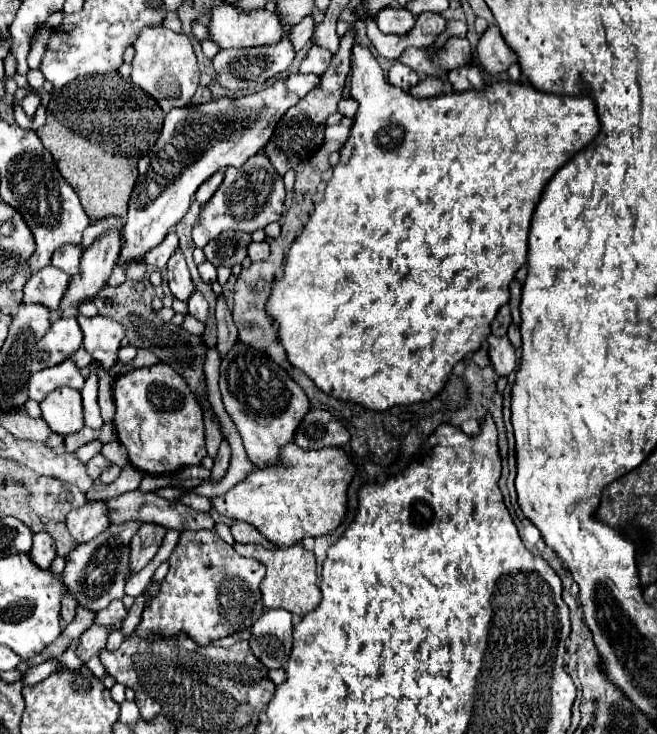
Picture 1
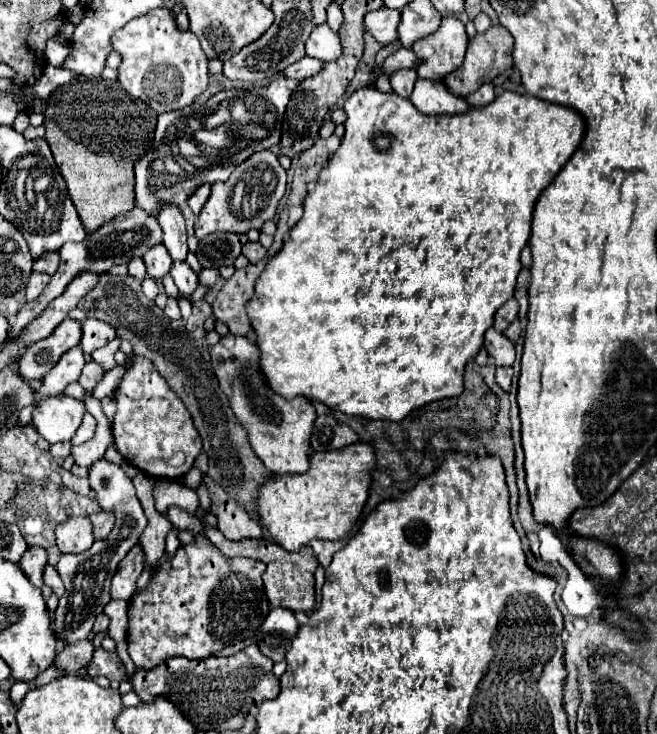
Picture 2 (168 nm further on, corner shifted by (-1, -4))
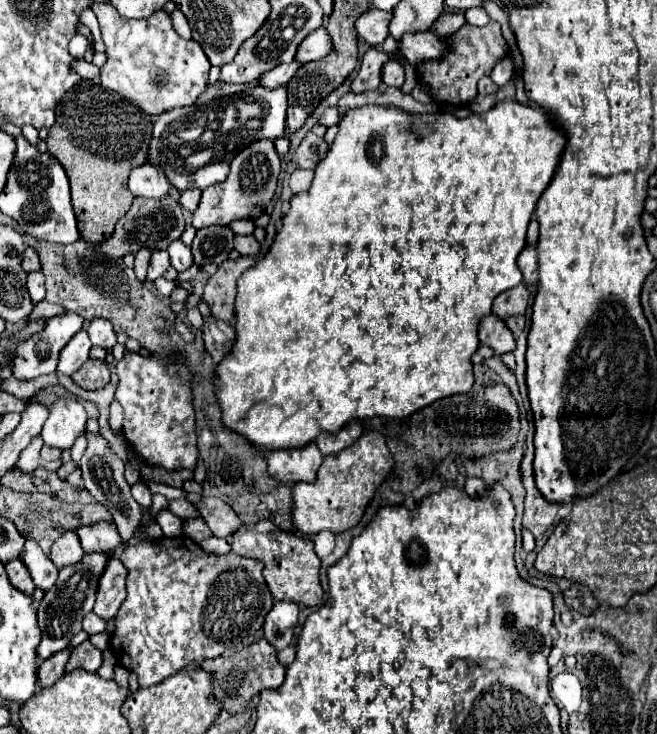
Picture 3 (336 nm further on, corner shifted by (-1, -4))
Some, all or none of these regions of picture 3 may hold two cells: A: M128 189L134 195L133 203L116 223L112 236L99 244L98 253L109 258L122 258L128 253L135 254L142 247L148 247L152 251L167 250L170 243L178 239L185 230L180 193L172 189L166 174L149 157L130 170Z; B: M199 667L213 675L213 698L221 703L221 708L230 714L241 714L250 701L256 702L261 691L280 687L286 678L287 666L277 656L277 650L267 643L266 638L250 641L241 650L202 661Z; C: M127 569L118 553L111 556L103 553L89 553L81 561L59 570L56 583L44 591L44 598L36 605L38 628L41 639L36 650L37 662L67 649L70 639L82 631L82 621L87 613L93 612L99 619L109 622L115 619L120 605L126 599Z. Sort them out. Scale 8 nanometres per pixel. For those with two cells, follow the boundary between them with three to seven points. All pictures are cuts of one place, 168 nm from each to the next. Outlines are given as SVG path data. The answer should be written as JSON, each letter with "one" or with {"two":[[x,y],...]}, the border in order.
{"A":{"two":[[172,190],[161,198],[134,196]]},"B":"one","C":{"two":[[109,556],[98,579],[92,611]]}}

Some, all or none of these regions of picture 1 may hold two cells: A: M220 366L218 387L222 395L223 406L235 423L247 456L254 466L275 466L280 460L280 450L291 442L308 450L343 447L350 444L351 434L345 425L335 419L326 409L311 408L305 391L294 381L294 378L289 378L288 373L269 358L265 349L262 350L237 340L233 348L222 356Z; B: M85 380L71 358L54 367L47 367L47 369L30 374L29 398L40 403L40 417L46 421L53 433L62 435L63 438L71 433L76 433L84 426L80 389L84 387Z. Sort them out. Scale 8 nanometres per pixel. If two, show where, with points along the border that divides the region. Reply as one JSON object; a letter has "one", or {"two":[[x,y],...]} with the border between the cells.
{"A":{"two":[[311,408],[296,427],[294,441]]},"B":{"two":[[79,390],[71,386],[60,386],[53,390],[40,404]]}}

